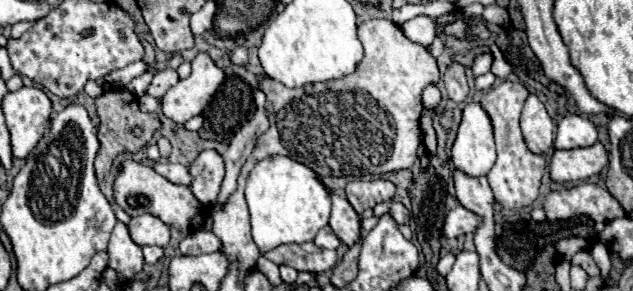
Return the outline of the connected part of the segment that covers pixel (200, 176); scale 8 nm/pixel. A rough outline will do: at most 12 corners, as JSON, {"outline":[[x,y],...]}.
{"outline":[[202,150],[190,164],[194,196],[212,206],[224,180],[224,158]]}

